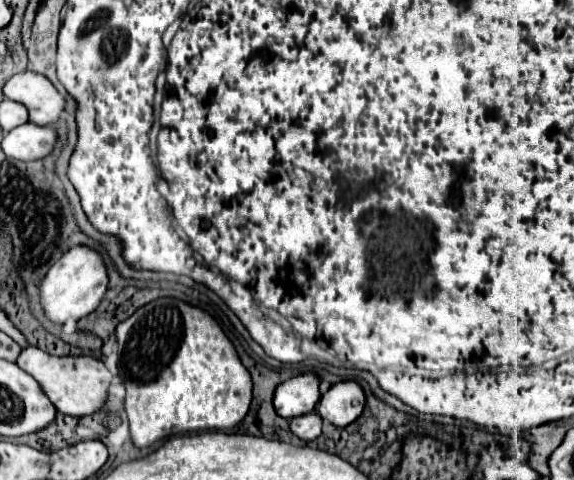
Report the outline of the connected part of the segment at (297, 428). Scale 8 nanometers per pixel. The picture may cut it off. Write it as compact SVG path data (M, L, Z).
M309 412L309 414L303 414L303 416L297 416L297 418L289 420L291 432L299 440L305 440L305 442L311 442L321 434L321 424L323 422L321 422L319 414L315 414L315 412Z

